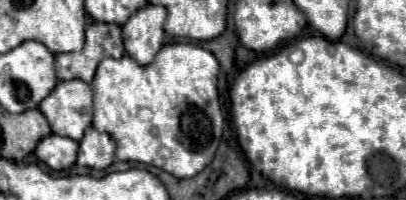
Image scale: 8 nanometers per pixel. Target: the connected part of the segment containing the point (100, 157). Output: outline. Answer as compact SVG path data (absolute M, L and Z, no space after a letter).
M88 127L84 131L84 137L80 141L78 151L78 163L92 167L92 169L104 169L114 159L114 141L108 133L100 133L94 127Z

